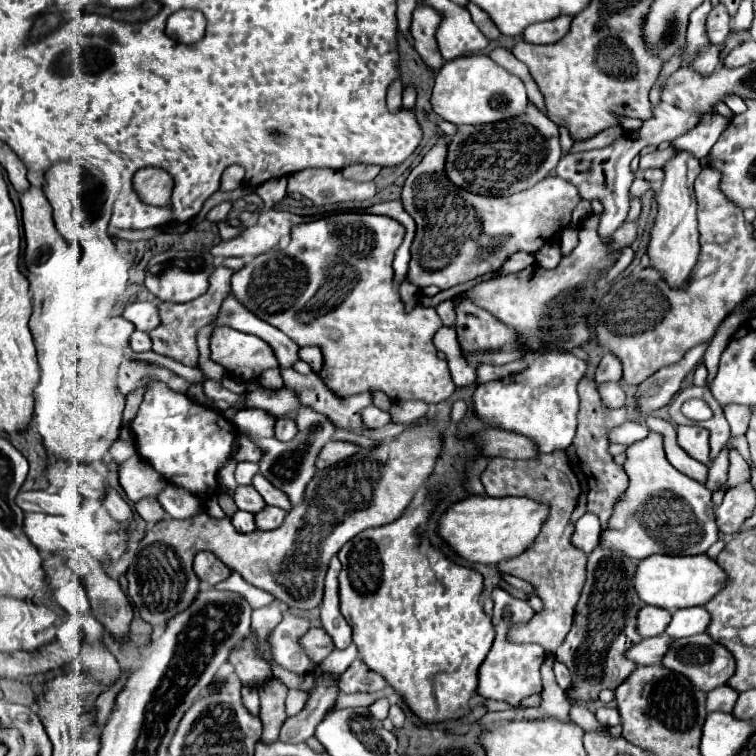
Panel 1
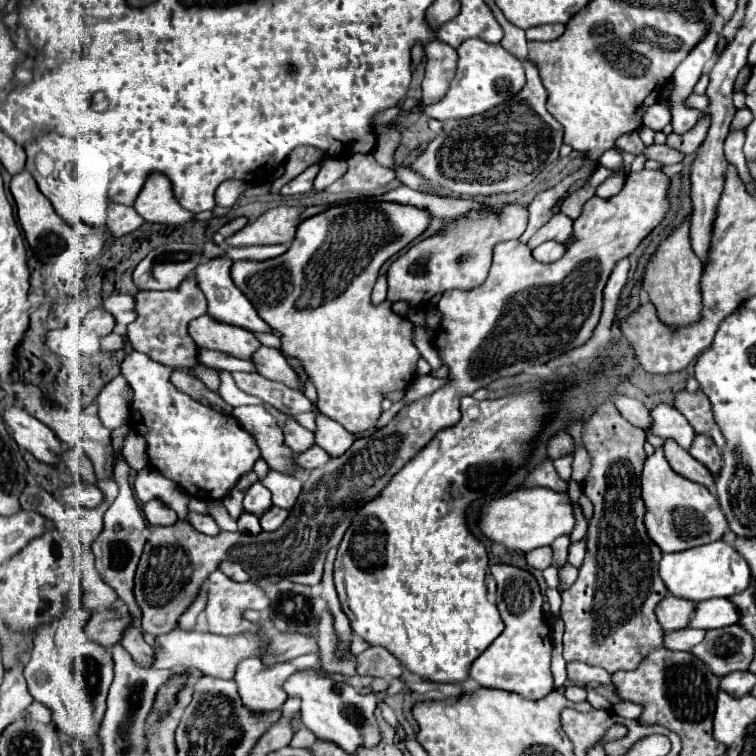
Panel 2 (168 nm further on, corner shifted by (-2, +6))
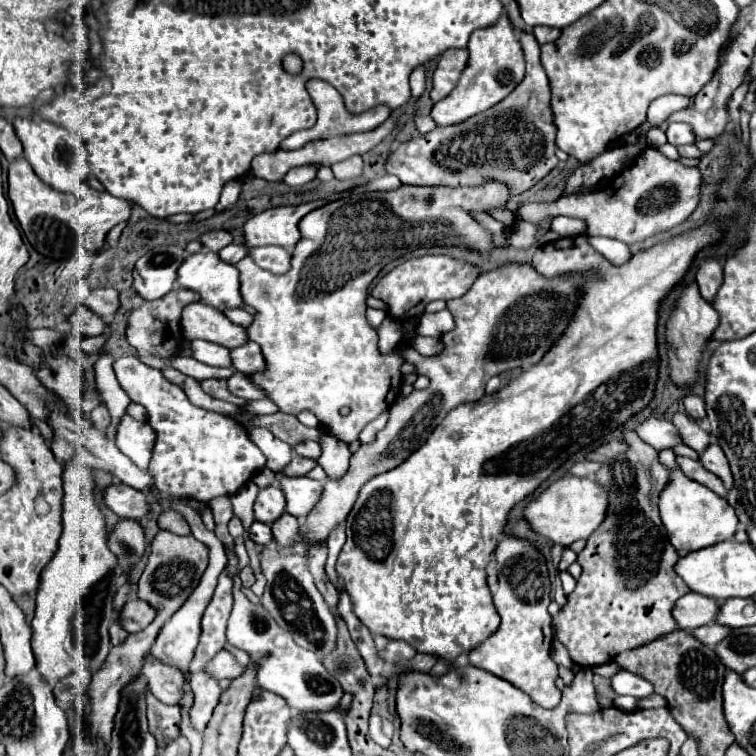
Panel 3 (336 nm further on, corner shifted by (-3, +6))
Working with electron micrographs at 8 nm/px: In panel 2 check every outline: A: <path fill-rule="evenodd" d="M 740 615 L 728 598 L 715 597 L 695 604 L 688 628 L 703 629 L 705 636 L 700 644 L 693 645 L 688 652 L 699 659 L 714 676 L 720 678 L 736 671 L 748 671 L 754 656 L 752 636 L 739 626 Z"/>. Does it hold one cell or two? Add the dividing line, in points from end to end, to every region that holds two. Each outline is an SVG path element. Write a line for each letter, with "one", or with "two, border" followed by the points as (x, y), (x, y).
A: two, border (737, 624), (710, 628), (706, 631)

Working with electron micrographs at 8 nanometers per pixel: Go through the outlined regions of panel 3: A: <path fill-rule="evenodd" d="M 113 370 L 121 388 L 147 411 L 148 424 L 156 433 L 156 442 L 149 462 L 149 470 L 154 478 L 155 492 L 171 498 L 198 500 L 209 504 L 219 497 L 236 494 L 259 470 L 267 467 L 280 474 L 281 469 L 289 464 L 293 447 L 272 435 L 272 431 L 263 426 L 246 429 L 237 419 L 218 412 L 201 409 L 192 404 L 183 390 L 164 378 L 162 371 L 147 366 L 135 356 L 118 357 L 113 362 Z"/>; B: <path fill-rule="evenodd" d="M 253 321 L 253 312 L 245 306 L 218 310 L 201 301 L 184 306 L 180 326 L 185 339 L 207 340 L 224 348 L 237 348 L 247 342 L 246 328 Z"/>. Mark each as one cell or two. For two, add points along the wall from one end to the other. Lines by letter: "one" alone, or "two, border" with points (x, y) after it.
A: two, border (250, 430), (248, 432), (249, 437), (265, 457), (265, 466)
B: two, border (223, 311), (232, 322), (237, 323), (244, 329)

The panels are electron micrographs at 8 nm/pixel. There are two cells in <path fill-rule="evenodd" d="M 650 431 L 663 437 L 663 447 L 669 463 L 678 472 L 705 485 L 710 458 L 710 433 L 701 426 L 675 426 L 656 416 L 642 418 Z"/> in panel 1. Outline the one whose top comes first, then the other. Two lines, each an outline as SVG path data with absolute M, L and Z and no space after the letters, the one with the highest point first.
M653 415L646 416L642 419L644 424L650 428L650 431L657 432L663 437L663 447L669 463L671 463L678 472L682 472L685 476L705 485L708 477L707 472L709 471L708 465L694 460L681 446L678 446L674 423L671 424Z
M680 425L675 426L678 446L681 446L691 458L709 465L710 458L710 433L701 426Z

